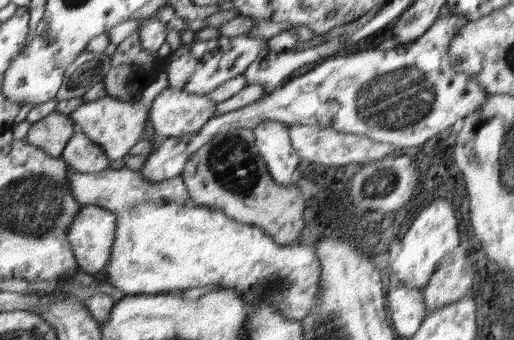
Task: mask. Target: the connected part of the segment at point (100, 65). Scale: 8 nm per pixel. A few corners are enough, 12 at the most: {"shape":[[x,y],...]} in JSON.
{"shape":[[84,52],[64,75],[58,101],[106,82],[114,54]]}

